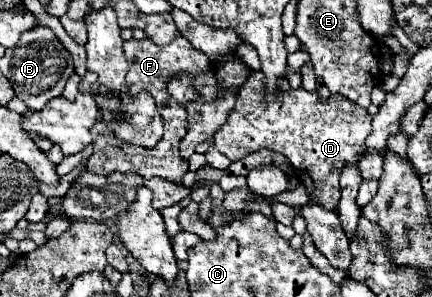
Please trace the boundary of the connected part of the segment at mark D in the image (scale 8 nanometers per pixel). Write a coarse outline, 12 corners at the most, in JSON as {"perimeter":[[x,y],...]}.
{"perimeter":[[253,72],[215,134],[231,162],[283,154],[309,198],[339,204],[369,112]]}

